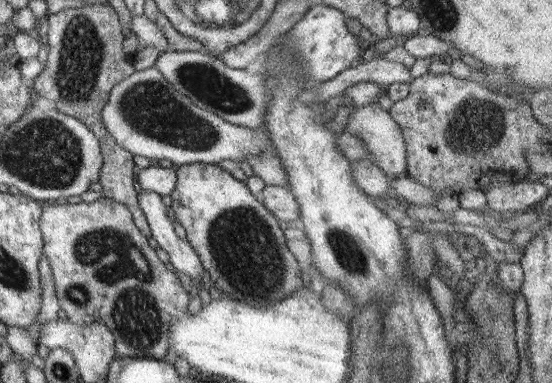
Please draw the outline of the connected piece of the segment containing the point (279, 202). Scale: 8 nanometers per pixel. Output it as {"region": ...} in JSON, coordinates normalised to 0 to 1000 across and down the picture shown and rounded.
{"region":[[[480,483],[469,522],[507,580],[540,569],[538,527],[516,486]]]}

